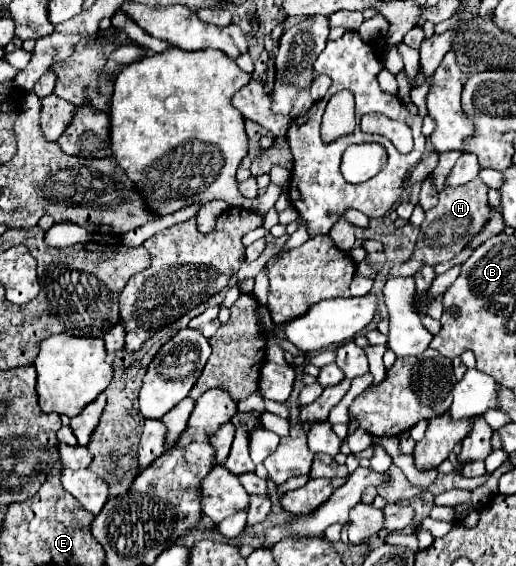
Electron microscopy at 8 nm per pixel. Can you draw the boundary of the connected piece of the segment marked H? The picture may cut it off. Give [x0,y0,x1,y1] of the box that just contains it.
[386,178,490,280]

